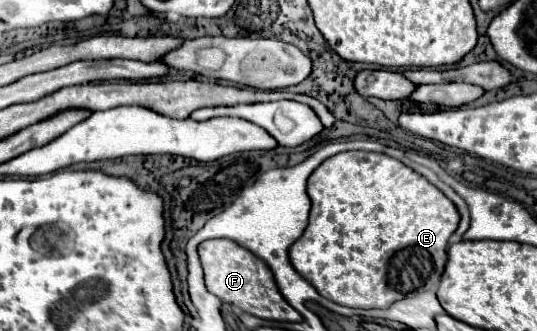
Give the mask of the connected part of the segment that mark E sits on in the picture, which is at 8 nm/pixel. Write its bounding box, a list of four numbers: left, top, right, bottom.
[289,151,459,309]

